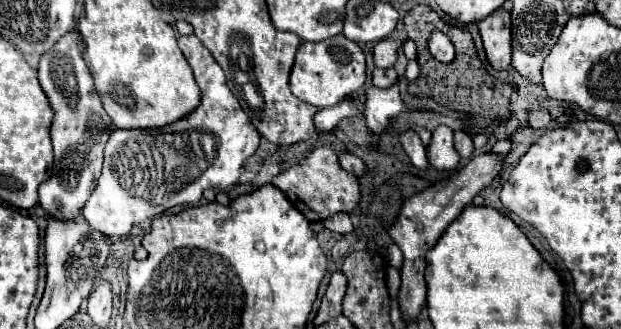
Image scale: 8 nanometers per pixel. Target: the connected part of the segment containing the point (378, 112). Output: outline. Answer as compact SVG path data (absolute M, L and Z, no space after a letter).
M395 85L395 89L375 89L375 87L367 89L365 119L367 119L367 127L373 133L381 135L387 129L389 119L401 115L407 109L409 107L401 99L401 93L399 93L397 85Z

